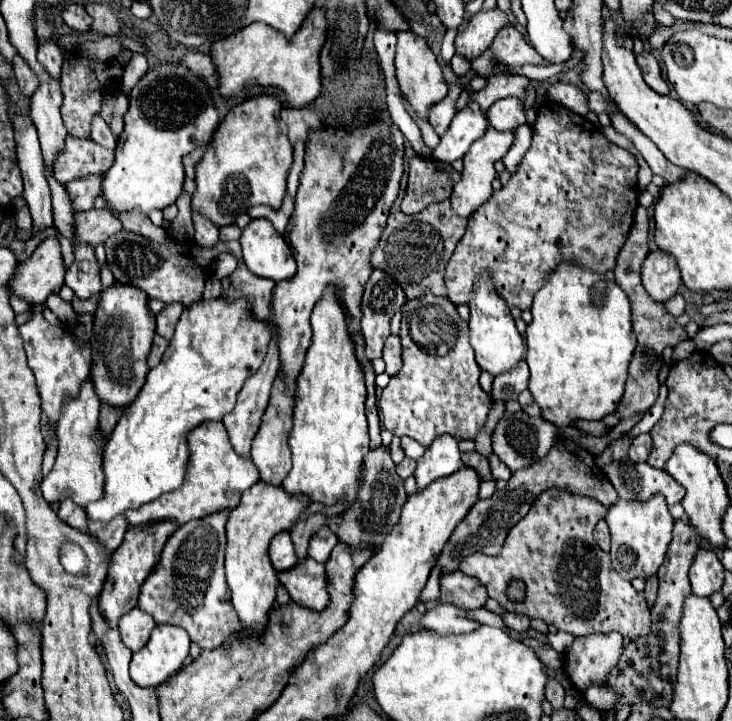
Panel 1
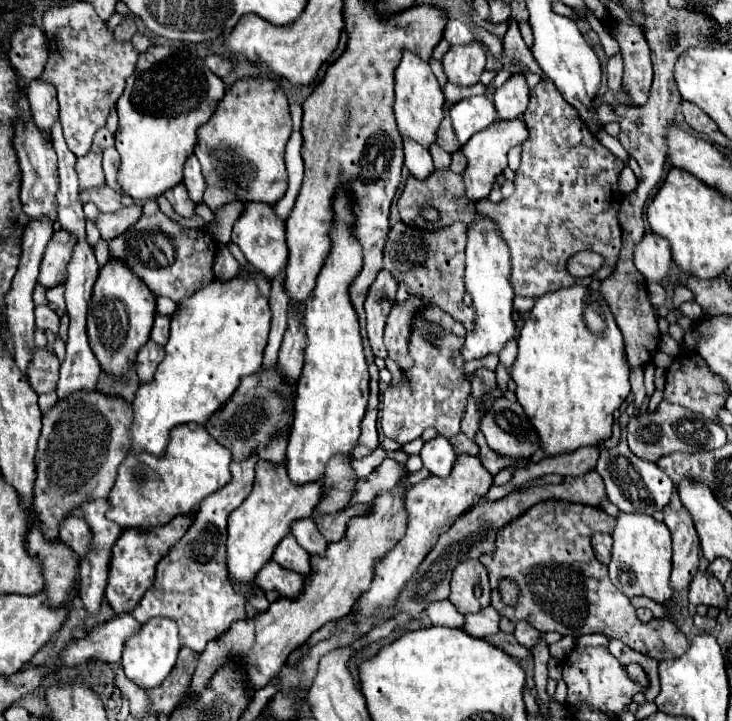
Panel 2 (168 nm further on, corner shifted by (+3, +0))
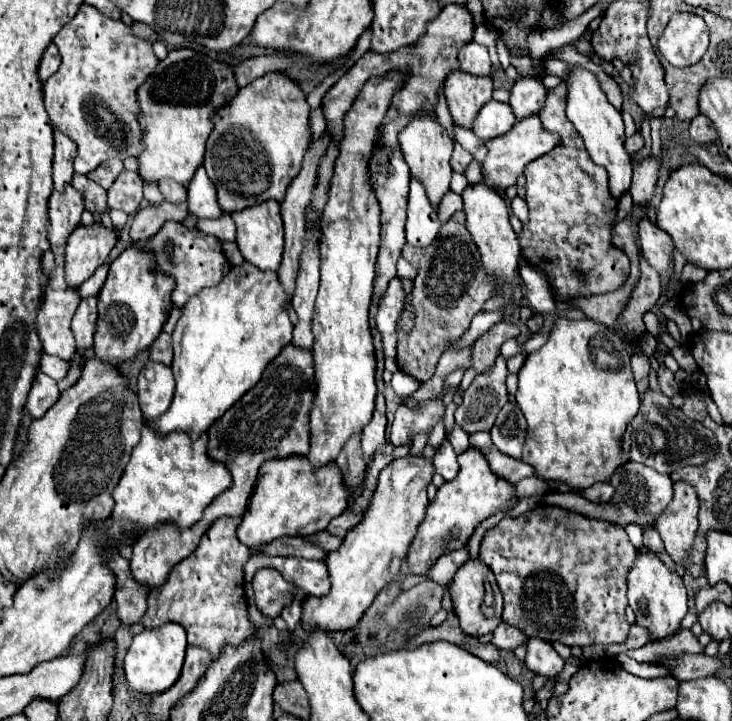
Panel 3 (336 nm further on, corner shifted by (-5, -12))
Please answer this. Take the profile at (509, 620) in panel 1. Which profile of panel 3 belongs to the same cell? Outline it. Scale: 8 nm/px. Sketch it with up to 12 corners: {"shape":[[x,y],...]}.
{"shape":[[528,640],[524,662],[540,676],[556,676],[564,660],[552,644]]}

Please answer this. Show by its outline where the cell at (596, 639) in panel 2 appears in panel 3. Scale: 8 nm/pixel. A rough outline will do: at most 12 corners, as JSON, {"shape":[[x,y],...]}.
{"shape":[[690,630],[652,640],[626,654],[638,662],[654,664],[684,652],[698,654],[704,646]]}

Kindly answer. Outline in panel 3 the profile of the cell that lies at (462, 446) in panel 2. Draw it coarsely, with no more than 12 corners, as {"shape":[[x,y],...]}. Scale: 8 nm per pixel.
{"shape":[[458,426],[448,434],[456,454],[470,448],[468,434]]}

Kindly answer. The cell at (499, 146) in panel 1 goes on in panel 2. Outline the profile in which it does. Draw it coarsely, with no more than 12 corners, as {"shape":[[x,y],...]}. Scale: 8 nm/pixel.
{"shape":[[520,118],[496,120],[462,146],[466,196],[488,198],[508,150],[528,138]]}

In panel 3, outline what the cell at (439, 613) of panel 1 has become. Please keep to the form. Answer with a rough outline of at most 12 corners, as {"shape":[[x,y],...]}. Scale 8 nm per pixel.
{"shape":[[504,622],[492,632],[492,644],[514,650],[528,638]]}

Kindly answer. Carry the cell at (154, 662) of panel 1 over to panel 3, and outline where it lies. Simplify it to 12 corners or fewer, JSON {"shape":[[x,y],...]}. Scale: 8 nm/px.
{"shape":[[186,632],[136,634],[124,660],[130,688],[166,692],[180,676]]}

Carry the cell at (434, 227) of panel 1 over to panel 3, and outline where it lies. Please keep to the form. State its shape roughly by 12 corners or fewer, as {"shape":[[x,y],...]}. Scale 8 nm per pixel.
{"shape":[[500,320],[472,346],[472,368],[484,374],[500,346],[520,334],[514,322]]}

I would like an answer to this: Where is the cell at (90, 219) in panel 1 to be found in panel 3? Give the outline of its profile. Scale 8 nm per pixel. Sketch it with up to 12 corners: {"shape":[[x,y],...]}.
{"shape":[[186,204],[140,208],[132,220],[134,244],[150,240],[166,220],[184,220]]}

